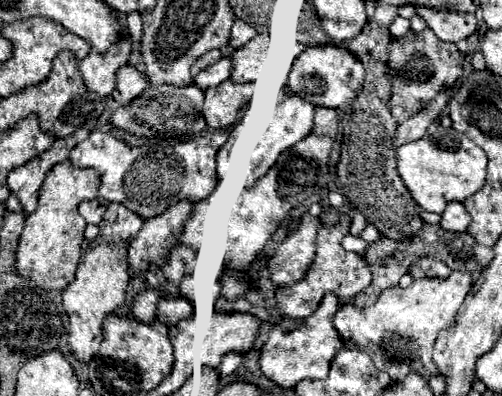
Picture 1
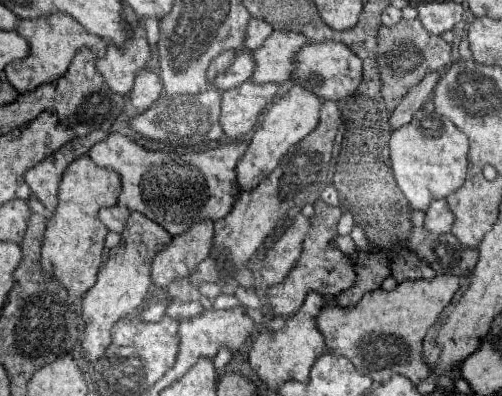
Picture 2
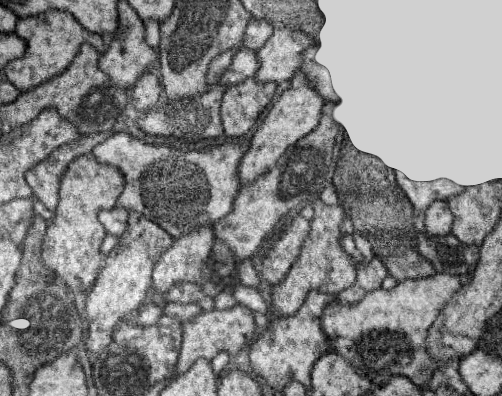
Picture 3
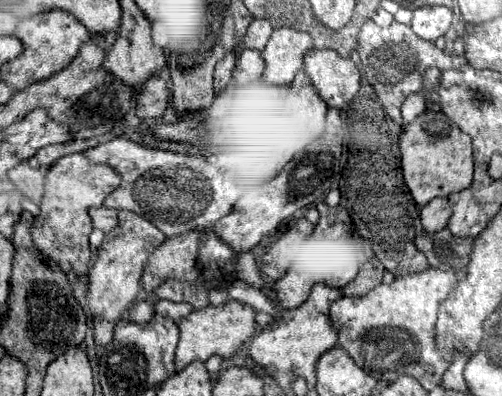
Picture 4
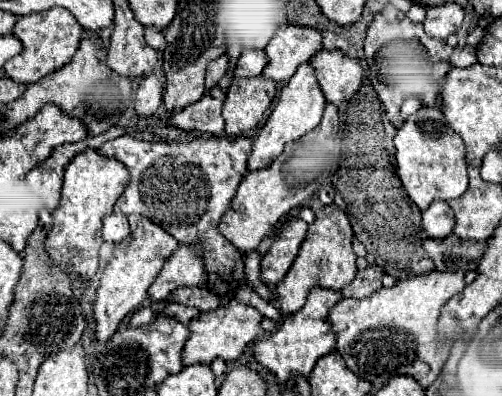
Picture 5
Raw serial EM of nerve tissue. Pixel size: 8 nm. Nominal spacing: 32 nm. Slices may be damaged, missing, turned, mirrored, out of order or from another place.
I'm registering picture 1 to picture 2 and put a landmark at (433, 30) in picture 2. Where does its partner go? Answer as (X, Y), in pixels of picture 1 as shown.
(447, 41)

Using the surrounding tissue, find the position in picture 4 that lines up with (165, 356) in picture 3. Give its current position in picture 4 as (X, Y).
(161, 356)

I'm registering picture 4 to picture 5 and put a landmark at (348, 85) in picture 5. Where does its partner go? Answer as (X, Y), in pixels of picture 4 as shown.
(346, 89)

